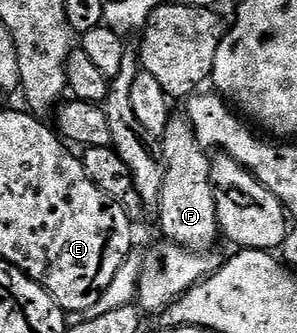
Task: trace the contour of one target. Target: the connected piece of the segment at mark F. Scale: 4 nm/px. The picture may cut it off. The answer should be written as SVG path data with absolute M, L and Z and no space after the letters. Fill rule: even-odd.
M173 115L168 121L168 126L162 138L164 147L164 178L162 179L162 195L160 202L156 204L155 216L160 216L160 229L163 236L173 245L180 245L184 249L193 251L208 251L213 248L216 237L221 236L220 224L218 223L218 211L216 200L212 190L212 163L209 154L194 135L192 124L187 116Z

